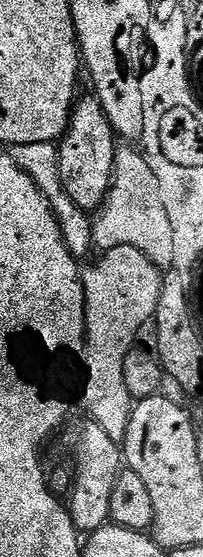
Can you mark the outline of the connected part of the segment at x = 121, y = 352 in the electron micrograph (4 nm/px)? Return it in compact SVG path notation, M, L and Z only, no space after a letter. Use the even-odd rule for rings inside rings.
M113 246L107 251L108 254L101 260L100 266L92 266L83 271L82 281L84 283L84 349L82 351L82 362L84 358L84 410L91 421L98 423L103 430L106 431L106 436L110 436L110 440L114 440L118 443L123 443L126 436L126 428L130 424L130 416L132 415L132 408L134 405L134 399L132 398L130 391L126 388L125 377L123 375L123 361L126 358L126 354L137 345L136 333L143 328L144 322L151 323L156 316L156 309L158 308L158 300L160 294L163 291L164 280L162 277L161 267L154 265L150 259L147 258L142 252L138 252L138 248L130 248L129 246Z

